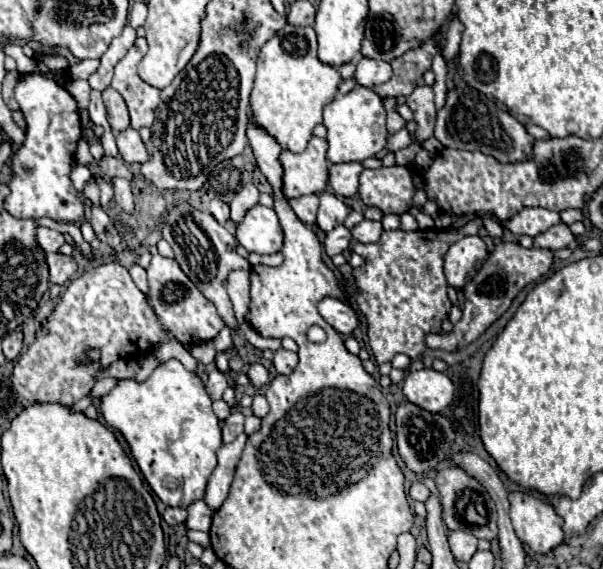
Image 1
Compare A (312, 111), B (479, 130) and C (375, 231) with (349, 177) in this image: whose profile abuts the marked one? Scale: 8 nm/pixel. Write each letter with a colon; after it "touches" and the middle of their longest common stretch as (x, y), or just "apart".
A: apart
B: apart
C: apart

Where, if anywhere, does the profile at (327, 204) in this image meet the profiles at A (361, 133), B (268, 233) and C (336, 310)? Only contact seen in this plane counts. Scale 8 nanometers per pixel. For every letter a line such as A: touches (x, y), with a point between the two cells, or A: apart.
A: apart
B: apart
C: apart

